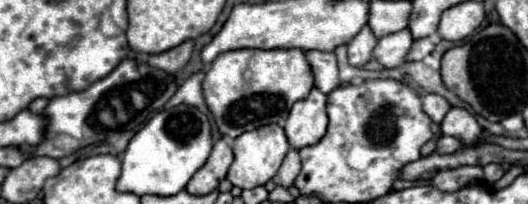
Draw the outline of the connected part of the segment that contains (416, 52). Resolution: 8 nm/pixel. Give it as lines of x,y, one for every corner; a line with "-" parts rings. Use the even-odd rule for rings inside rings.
425,38
425,40
415,40
411,50
407,52
407,62
415,62
415,60
423,60
427,54
431,54
435,48
435,40
433,38

